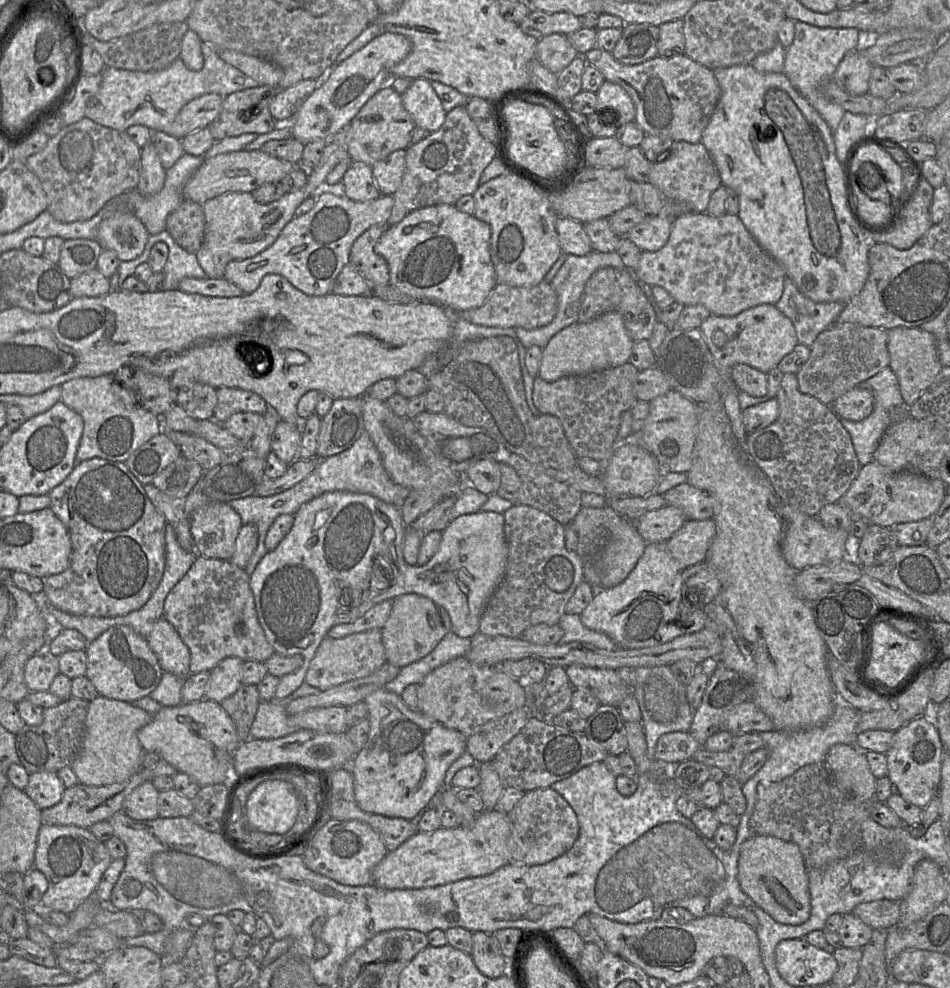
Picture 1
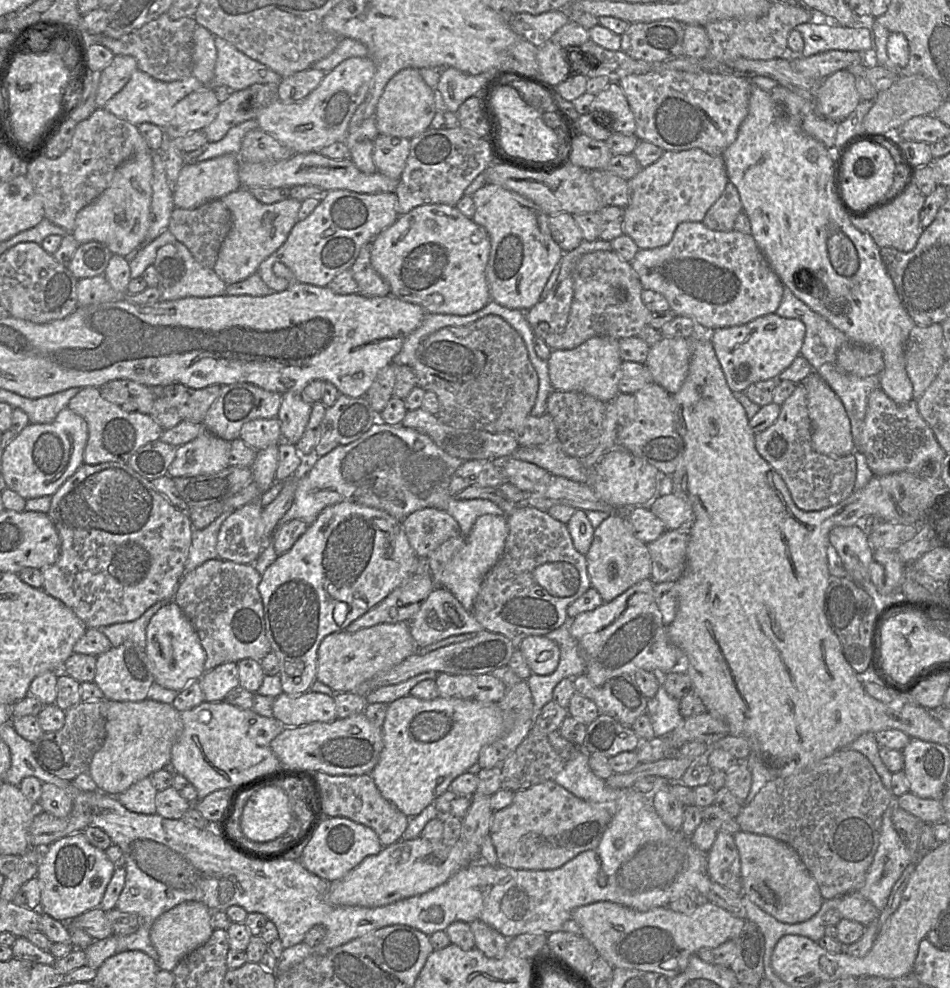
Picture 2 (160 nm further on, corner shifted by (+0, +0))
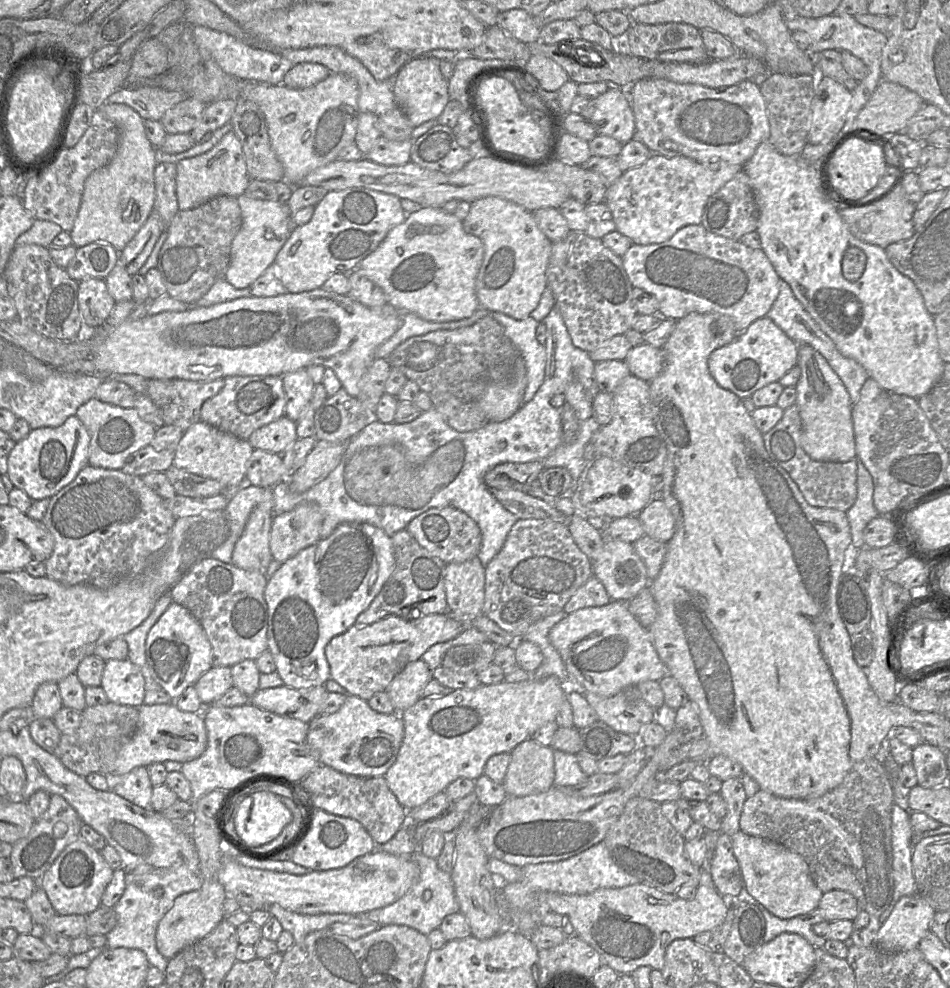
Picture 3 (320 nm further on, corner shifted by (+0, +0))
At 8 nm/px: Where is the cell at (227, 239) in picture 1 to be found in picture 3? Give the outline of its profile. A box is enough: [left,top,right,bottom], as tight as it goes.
[224,194,292,289]

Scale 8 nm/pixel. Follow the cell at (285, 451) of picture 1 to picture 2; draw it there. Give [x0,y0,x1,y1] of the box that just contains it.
[278,392,312,445]

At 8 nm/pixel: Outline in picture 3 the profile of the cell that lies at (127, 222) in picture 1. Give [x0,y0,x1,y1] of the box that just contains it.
[70,101,156,252]

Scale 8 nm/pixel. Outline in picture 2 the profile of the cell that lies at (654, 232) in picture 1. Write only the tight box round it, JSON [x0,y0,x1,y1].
[622,148,729,249]

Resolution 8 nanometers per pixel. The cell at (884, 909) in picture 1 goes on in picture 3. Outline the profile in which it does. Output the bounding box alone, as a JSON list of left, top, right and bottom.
[818,890,858,921]

